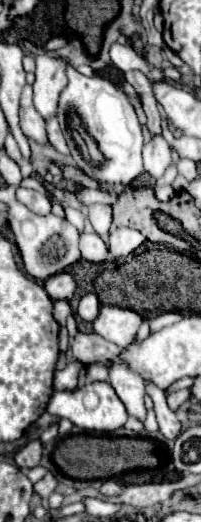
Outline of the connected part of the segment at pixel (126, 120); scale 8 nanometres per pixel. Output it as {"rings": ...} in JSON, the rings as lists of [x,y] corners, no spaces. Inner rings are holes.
{"rings":[[[67,68],[67,76],[69,76],[69,84],[67,88],[61,92],[59,98],[59,108],[57,108],[57,118],[59,124],[63,128],[69,148],[71,148],[71,156],[77,162],[77,166],[81,170],[85,170],[89,176],[97,178],[99,182],[107,182],[107,184],[129,184],[131,180],[135,180],[139,174],[143,174],[143,160],[141,160],[141,150],[143,150],[143,132],[141,132],[141,124],[139,118],[129,102],[129,98],[119,90],[119,86],[115,86],[111,80],[103,78],[103,76],[83,76],[79,74],[75,68]],[[75,110],[77,116],[81,118],[81,122],[85,124],[87,132],[95,138],[99,150],[103,152],[105,160],[101,166],[91,166],[87,164],[79,150],[73,144],[71,132],[67,128],[67,112]]]}

